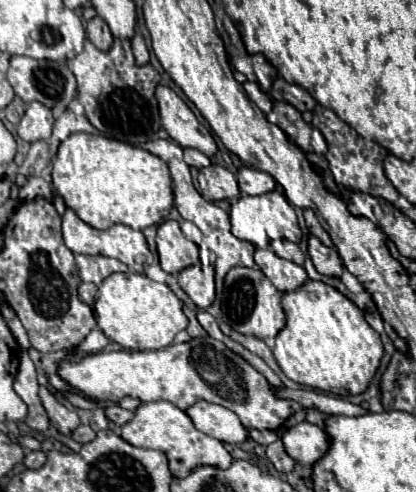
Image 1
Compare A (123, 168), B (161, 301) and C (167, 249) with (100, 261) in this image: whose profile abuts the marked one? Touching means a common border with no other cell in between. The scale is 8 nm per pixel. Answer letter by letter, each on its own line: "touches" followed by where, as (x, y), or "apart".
A: apart
B: touches (111, 274)
C: apart

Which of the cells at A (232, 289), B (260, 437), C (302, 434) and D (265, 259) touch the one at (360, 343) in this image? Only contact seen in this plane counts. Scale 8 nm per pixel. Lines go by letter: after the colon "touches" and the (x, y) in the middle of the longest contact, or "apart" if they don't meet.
A: touches (284, 315)
B: apart
C: apart
D: touches (295, 288)

